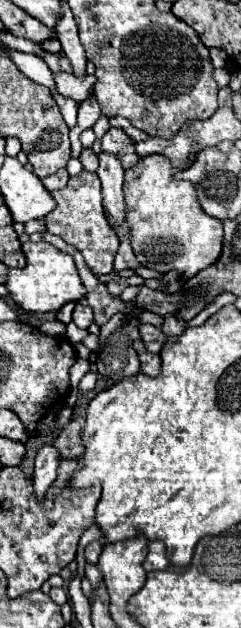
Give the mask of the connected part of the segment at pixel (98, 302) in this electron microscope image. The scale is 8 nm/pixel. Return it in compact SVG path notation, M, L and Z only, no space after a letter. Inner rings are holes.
M43 233L43 235L45 235L45 241L51 241L51 245L55 245L59 251L71 253L71 255L75 257L75 263L77 263L81 281L83 281L85 289L89 291L89 293L87 293L87 305L93 309L93 313L95 313L95 323L97 323L99 327L101 327L103 323L107 323L111 315L115 315L115 313L119 313L119 311L123 311L123 313L129 311L119 299L115 299L115 297L111 297L111 295L107 293L107 285L99 283L97 277L95 277L91 271L87 271L87 265L85 265L85 261L83 261L83 255L81 255L75 247L67 245L61 237L55 237L55 235L51 235L51 233Z

